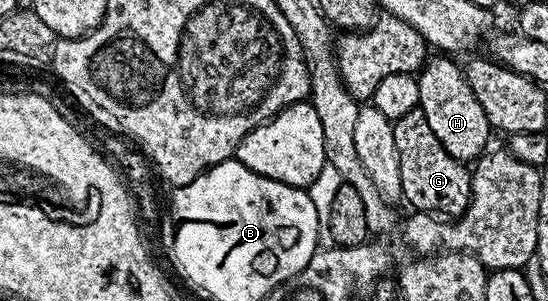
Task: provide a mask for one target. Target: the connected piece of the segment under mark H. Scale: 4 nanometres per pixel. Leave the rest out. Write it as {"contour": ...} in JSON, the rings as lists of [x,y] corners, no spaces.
{"contour":[[[436,55],[425,61],[420,69],[416,82],[420,103],[418,108],[426,115],[426,123],[430,123],[430,131],[446,147],[446,151],[454,159],[472,163],[483,157],[489,148],[488,136],[494,133],[488,122],[486,112],[482,109],[470,83],[464,77],[464,69],[456,66],[451,56]]]}

